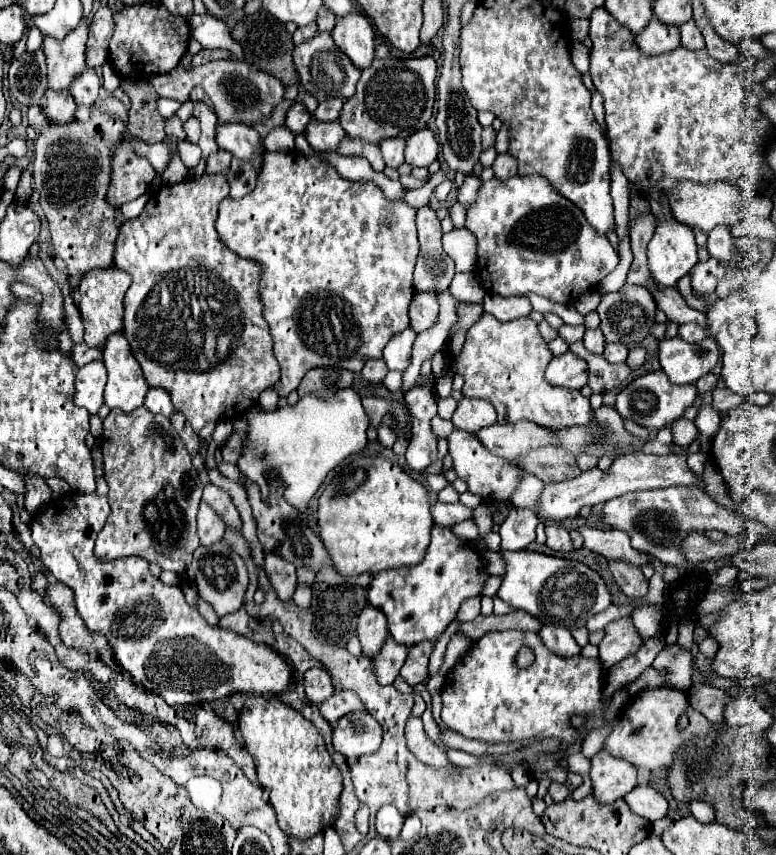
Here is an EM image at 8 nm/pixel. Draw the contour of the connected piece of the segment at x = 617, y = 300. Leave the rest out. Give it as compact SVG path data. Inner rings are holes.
M625 284L619 292L613 294L605 294L601 298L601 304L597 308L597 314L601 318L601 332L605 336L607 344L613 342L623 342L623 344L639 344L647 334L649 328L655 322L655 300L653 296L647 292L647 288L639 288L639 286L629 286Z

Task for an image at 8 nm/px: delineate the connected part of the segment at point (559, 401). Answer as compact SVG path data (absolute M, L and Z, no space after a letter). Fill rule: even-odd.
M483 314L468 330L457 358L458 365L451 370L464 379L463 396L487 400L495 406L499 424L527 420L551 430L591 424L591 406L589 400L581 396L581 392L567 392L545 382L543 374L551 358L553 354L541 338L537 322L533 322L531 318L501 324L499 320L495 320L495 316Z

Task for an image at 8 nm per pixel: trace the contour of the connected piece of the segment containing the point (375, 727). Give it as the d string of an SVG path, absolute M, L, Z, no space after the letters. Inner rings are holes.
M367 712L343 716L333 730L333 748L345 758L361 758L375 754L381 746L383 730Z

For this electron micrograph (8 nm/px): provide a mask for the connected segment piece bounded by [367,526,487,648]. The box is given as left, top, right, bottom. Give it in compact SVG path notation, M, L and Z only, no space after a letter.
M433 526L431 544L423 562L411 568L395 568L375 574L367 590L367 600L387 616L391 638L397 644L411 648L425 640L437 642L445 628L457 618L463 600L479 594L485 576L483 566L479 572L479 556L467 548L467 542L453 536L449 528Z

